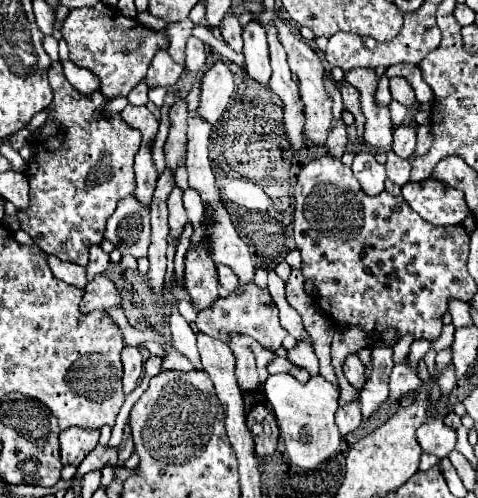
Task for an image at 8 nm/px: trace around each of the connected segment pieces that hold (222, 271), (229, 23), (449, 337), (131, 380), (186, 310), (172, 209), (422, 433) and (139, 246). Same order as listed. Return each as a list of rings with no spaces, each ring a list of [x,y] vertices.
[[[217,266],[217,272],[219,272],[219,284],[229,292],[233,292],[237,288],[237,276],[233,276],[233,270],[225,266]]]
[[[227,14],[225,20],[221,22],[221,34],[223,34],[223,40],[235,50],[235,52],[243,52],[243,40],[241,40],[241,24],[235,16]]]
[[[449,324],[449,326],[443,326],[443,332],[441,336],[431,344],[431,350],[441,350],[441,348],[447,348],[451,342],[453,342],[453,332],[455,328]]]
[[[125,346],[121,352],[121,360],[123,360],[123,392],[131,394],[143,372],[143,358],[137,348]]]
[[[179,296],[179,300],[177,300],[177,308],[179,308],[181,316],[183,316],[187,322],[195,322],[197,308],[195,308],[195,304],[191,302],[191,298],[185,298],[185,300],[181,302],[181,296]]]
[[[177,184],[173,186],[173,192],[169,194],[167,206],[169,206],[169,230],[171,230],[171,238],[175,240],[175,244],[179,244],[183,228],[185,228],[185,224],[189,220],[187,220],[187,212],[185,212],[185,206],[183,206],[183,190]]]
[[[429,418],[423,426],[417,428],[417,442],[421,450],[437,458],[447,458],[455,448],[455,440],[455,430],[447,428],[439,418]]]
[[[127,196],[117,204],[117,210],[107,220],[105,238],[121,252],[141,258],[147,254],[151,236],[149,208],[139,204],[135,196]]]

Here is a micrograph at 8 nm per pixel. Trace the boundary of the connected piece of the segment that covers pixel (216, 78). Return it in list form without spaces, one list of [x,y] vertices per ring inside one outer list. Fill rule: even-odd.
[[[221,60],[215,62],[213,68],[207,70],[201,78],[201,100],[197,106],[197,116],[209,124],[215,124],[227,108],[233,90],[233,72]]]

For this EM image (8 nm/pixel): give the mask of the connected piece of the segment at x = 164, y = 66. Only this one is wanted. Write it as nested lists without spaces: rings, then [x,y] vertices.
[[[161,50],[151,60],[147,76],[145,76],[145,82],[147,82],[149,88],[157,88],[157,86],[171,88],[179,80],[181,72],[183,72],[183,68],[179,64],[175,64],[167,52]]]

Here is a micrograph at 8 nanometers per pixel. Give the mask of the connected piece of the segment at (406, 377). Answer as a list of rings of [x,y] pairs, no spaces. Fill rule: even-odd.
[[[403,360],[401,364],[393,366],[393,372],[389,376],[389,404],[397,404],[403,396],[415,392],[419,388],[421,380],[417,376],[417,372],[413,372],[407,362]]]

